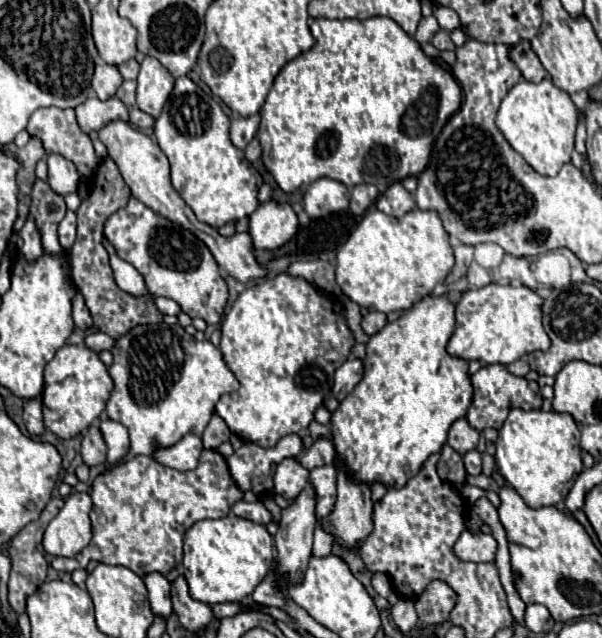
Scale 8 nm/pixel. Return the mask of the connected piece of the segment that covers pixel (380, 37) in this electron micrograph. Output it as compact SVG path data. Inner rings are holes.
M372 16L366 20L316 18L316 20L312 20L310 30L312 30L312 36L316 38L316 44L308 52L300 54L298 58L294 58L292 62L288 62L282 68L282 72L274 80L274 86L260 110L262 122L258 128L258 140L262 144L262 160L264 160L266 168L270 170L270 174L274 176L274 180L278 182L278 186L284 192L294 192L300 186L308 186L314 180L328 176L328 178L334 178L334 180L346 184L348 188L352 188L356 184L374 184L374 186L378 186L380 192L386 192L386 188L392 186L394 182L400 182L406 176L418 176L428 164L434 140L438 138L438 134L442 132L448 118L458 110L458 106L462 102L462 92L460 92L460 86L458 86L456 78L452 76L452 72L446 66L434 62L430 56L426 56L422 46L414 40L414 36L406 34L392 18L384 18L384 16Z

